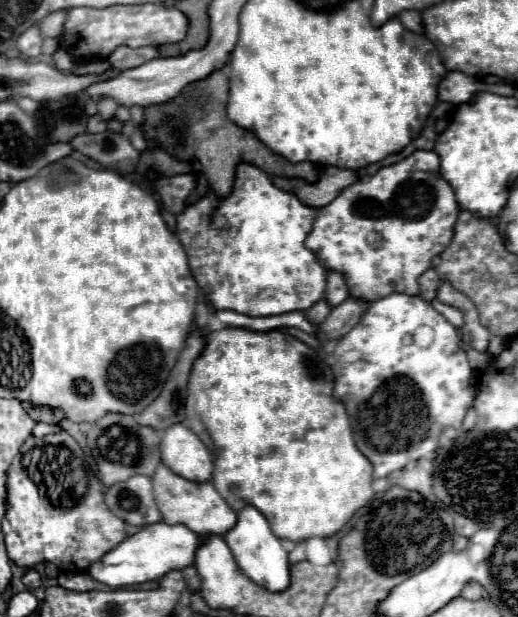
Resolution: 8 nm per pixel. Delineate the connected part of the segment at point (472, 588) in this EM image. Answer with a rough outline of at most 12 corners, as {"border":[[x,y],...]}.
{"border":[[471,581],[463,587],[463,599],[485,597],[483,585]]}

